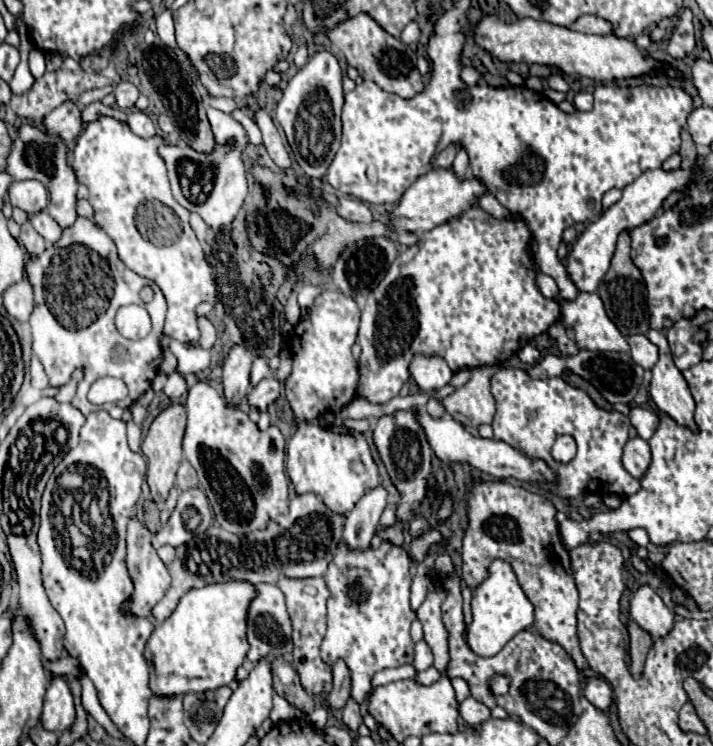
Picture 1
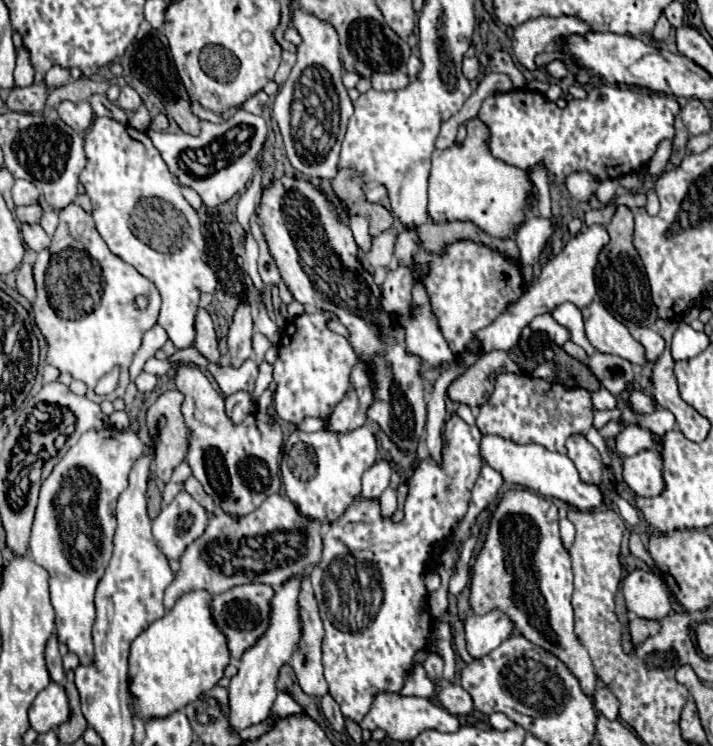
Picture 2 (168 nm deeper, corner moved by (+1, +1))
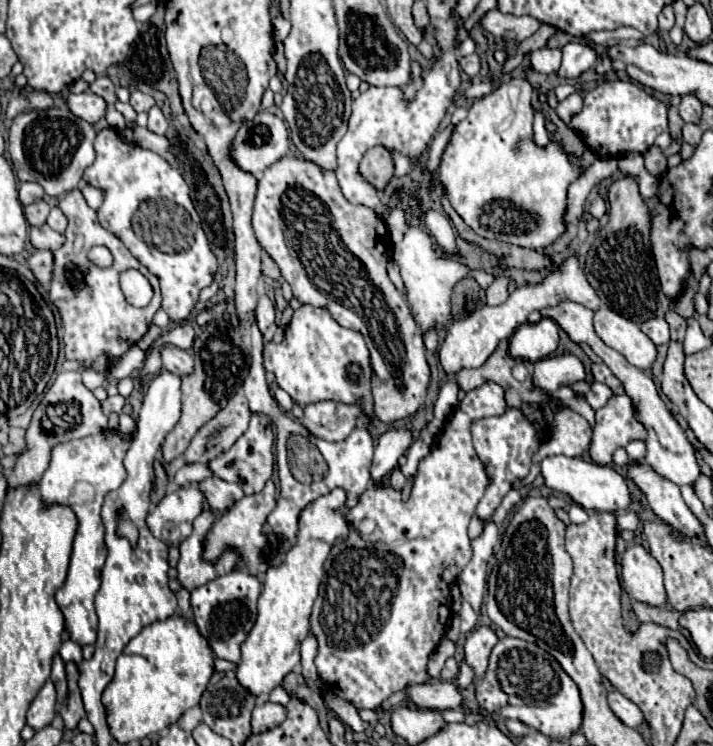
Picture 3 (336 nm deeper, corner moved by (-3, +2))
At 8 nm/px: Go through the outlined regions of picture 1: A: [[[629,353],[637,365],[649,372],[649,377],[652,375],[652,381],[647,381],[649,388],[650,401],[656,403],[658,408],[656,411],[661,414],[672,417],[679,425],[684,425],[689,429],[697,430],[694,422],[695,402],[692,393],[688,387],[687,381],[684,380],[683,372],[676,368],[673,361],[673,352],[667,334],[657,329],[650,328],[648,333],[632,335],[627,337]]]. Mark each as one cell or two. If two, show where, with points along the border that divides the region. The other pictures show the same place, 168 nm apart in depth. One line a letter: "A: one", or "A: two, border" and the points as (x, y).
A: two, border (645, 334), (658, 351), (658, 358), (649, 372)

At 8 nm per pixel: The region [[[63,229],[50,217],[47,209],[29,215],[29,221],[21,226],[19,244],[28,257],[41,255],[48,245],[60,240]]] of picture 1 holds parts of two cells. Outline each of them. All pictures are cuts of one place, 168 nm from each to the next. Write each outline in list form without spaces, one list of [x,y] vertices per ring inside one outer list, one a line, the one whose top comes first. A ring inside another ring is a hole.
[[[47,209],[29,215],[29,223],[31,223],[34,230],[43,237],[47,245],[54,245],[62,236],[63,229],[50,217],[50,214],[47,213]]]
[[[26,221],[26,223],[21,226],[18,240],[28,257],[41,255],[48,246],[43,237],[34,230],[34,227],[32,227],[32,224],[29,223],[29,221]]]

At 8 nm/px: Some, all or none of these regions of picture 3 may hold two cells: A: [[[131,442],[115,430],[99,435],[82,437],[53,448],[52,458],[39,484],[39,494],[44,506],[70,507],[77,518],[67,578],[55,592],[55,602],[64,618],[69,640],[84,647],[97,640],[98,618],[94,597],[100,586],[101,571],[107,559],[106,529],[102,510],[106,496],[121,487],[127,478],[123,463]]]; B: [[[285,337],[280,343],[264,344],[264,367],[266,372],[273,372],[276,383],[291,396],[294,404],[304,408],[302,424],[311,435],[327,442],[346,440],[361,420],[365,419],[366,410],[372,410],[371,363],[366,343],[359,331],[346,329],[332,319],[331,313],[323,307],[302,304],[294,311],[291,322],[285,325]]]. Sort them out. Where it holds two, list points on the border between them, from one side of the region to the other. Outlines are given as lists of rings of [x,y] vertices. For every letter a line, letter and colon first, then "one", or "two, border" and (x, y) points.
A: one
B: two, border (304, 408), (310, 402), (330, 399), (346, 403), (358, 402), (366, 409)

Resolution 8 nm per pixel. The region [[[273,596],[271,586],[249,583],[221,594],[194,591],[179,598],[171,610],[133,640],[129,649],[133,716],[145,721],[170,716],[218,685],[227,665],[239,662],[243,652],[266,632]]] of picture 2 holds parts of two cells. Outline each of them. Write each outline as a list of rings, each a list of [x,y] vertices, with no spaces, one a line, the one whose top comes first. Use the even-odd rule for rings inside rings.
[[[249,583],[229,588],[226,592],[212,595],[210,598],[212,619],[223,636],[226,636],[231,662],[239,662],[243,652],[253,646],[259,636],[266,632],[270,621],[271,598],[273,596],[274,591],[271,586]]]
[[[194,591],[184,594],[173,605],[171,610],[149,624],[141,634],[133,640],[128,656],[129,692],[135,718],[147,721],[152,718],[164,718],[172,712],[184,709],[197,700],[201,693],[215,687],[224,670],[230,664],[230,648],[227,648],[226,636],[223,636],[211,615],[210,598],[212,594],[206,591]]]

